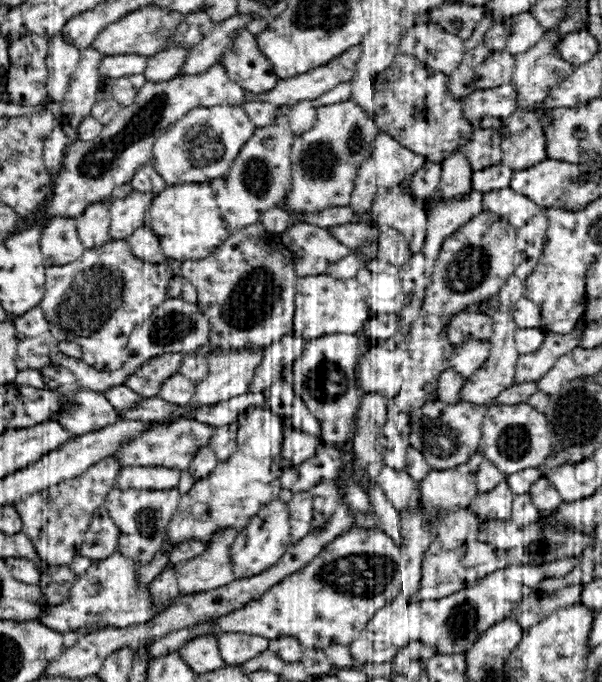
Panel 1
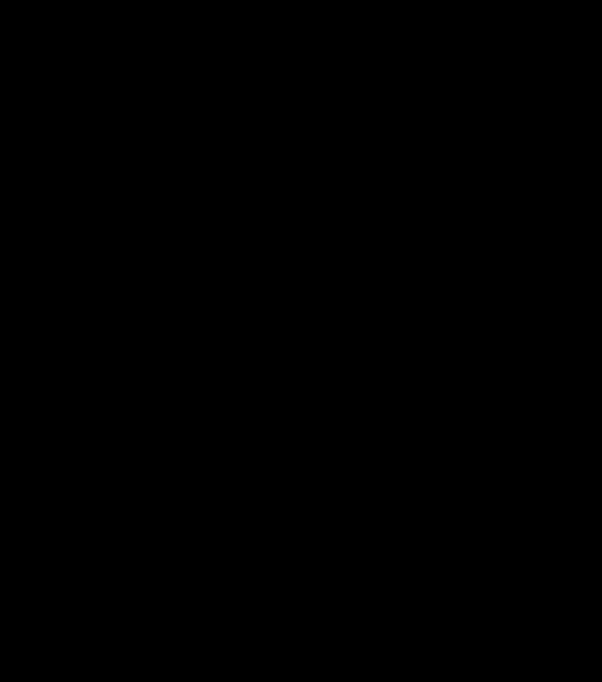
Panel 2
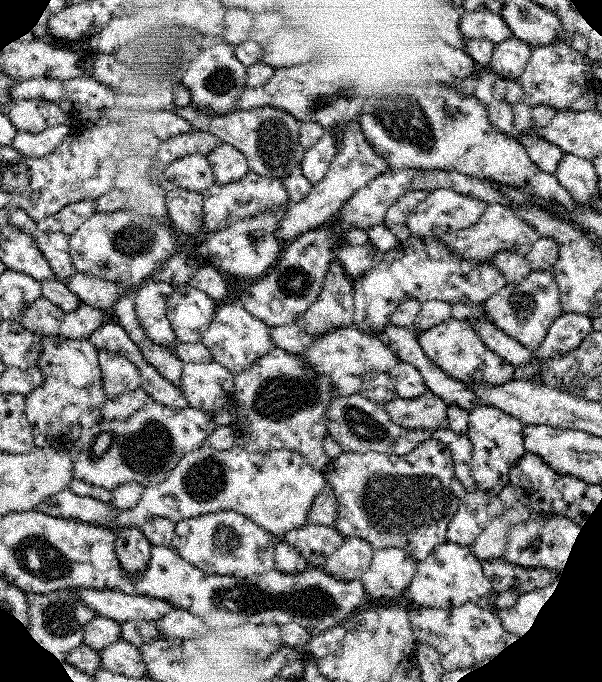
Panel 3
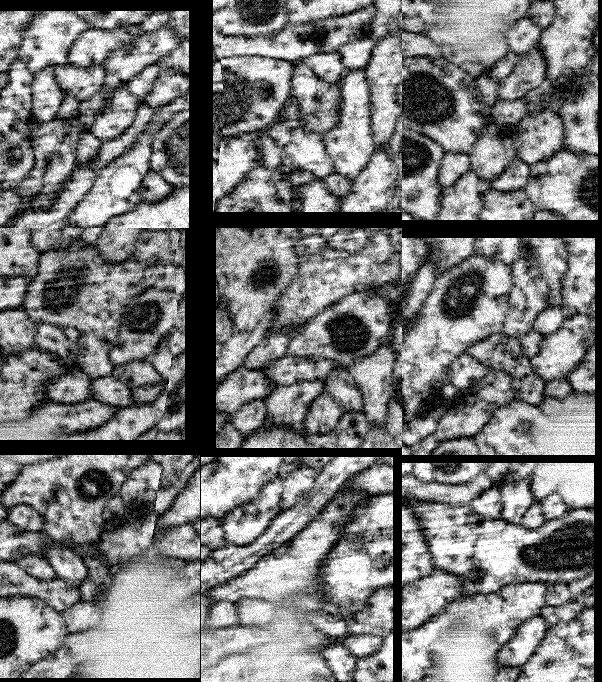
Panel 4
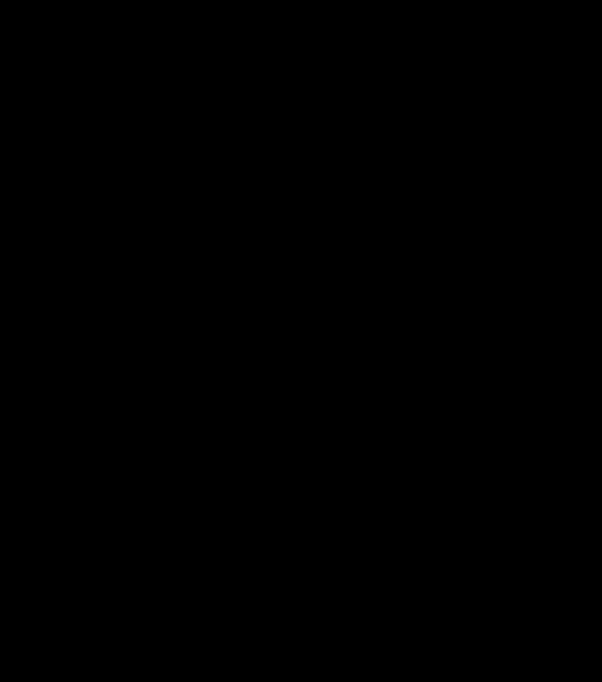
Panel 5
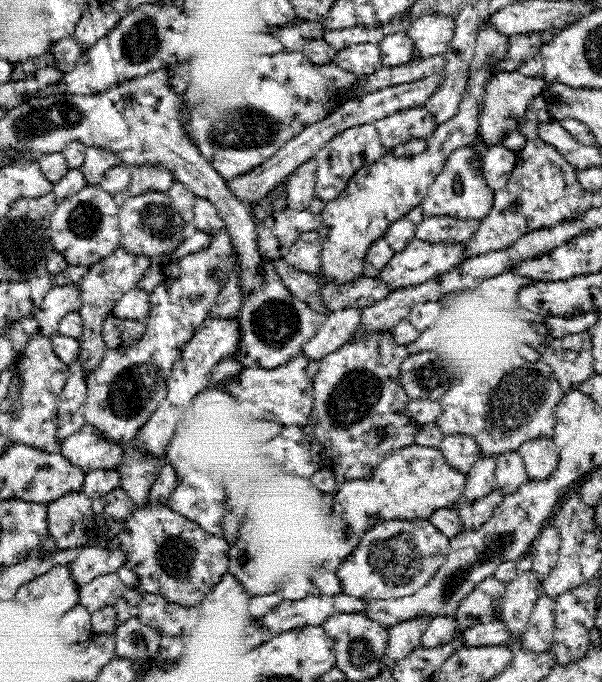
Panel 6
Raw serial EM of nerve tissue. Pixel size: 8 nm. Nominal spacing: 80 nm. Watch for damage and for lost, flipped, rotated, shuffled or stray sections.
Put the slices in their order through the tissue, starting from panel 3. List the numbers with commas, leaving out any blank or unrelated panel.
3, 1, 6, 4

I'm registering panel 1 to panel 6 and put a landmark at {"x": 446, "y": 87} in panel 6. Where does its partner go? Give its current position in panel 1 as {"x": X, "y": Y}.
{"x": 161, "y": 616}

